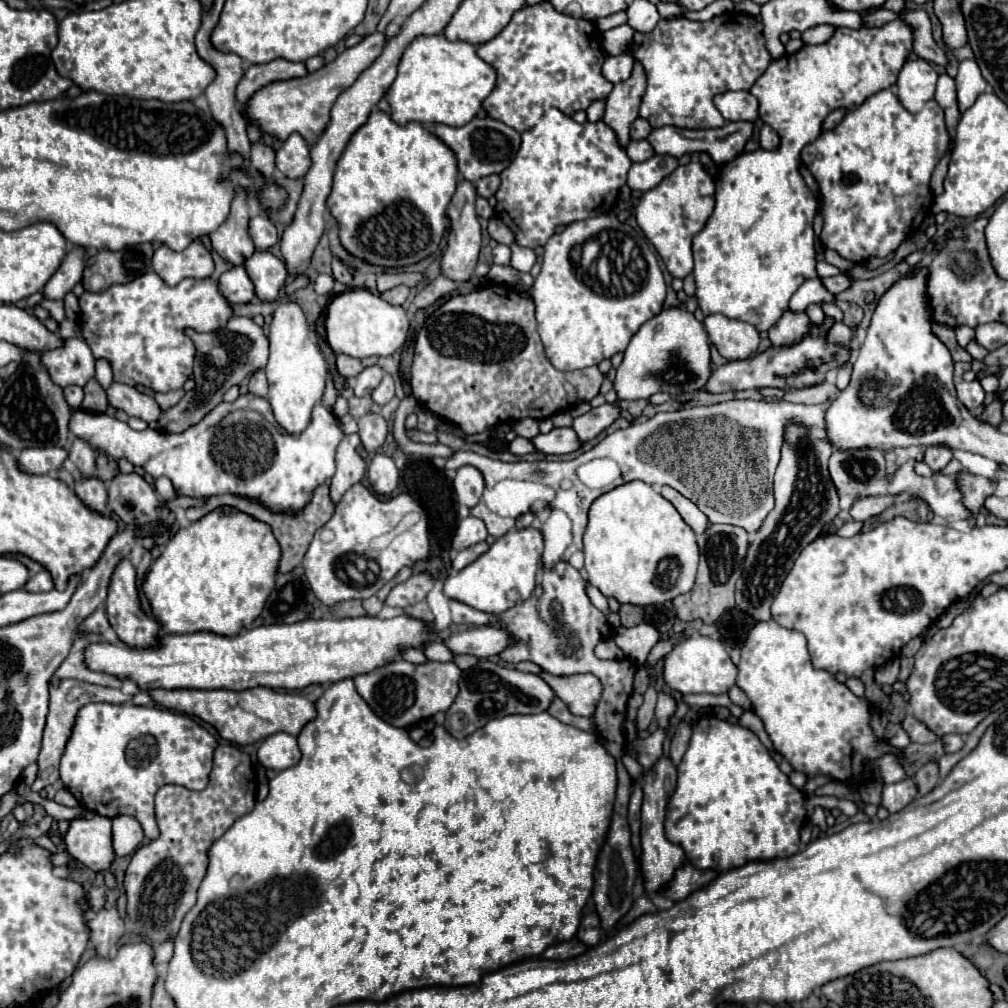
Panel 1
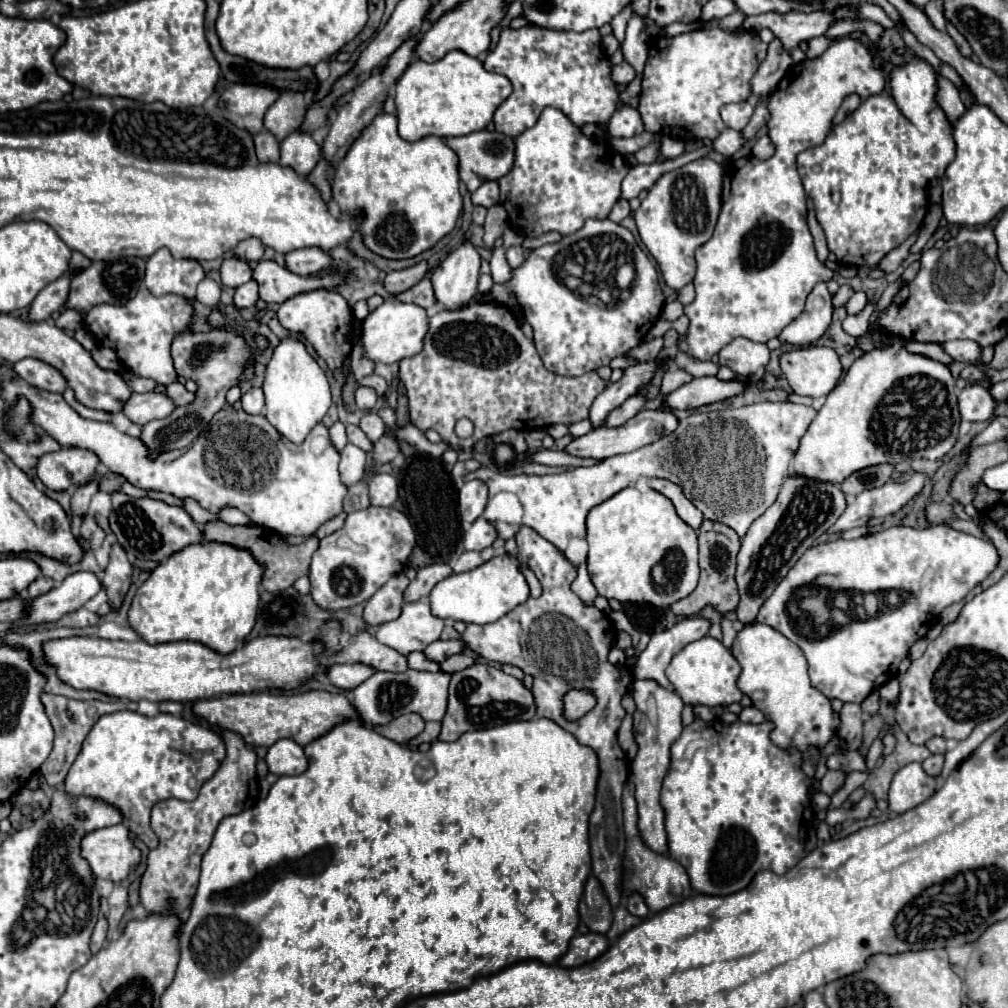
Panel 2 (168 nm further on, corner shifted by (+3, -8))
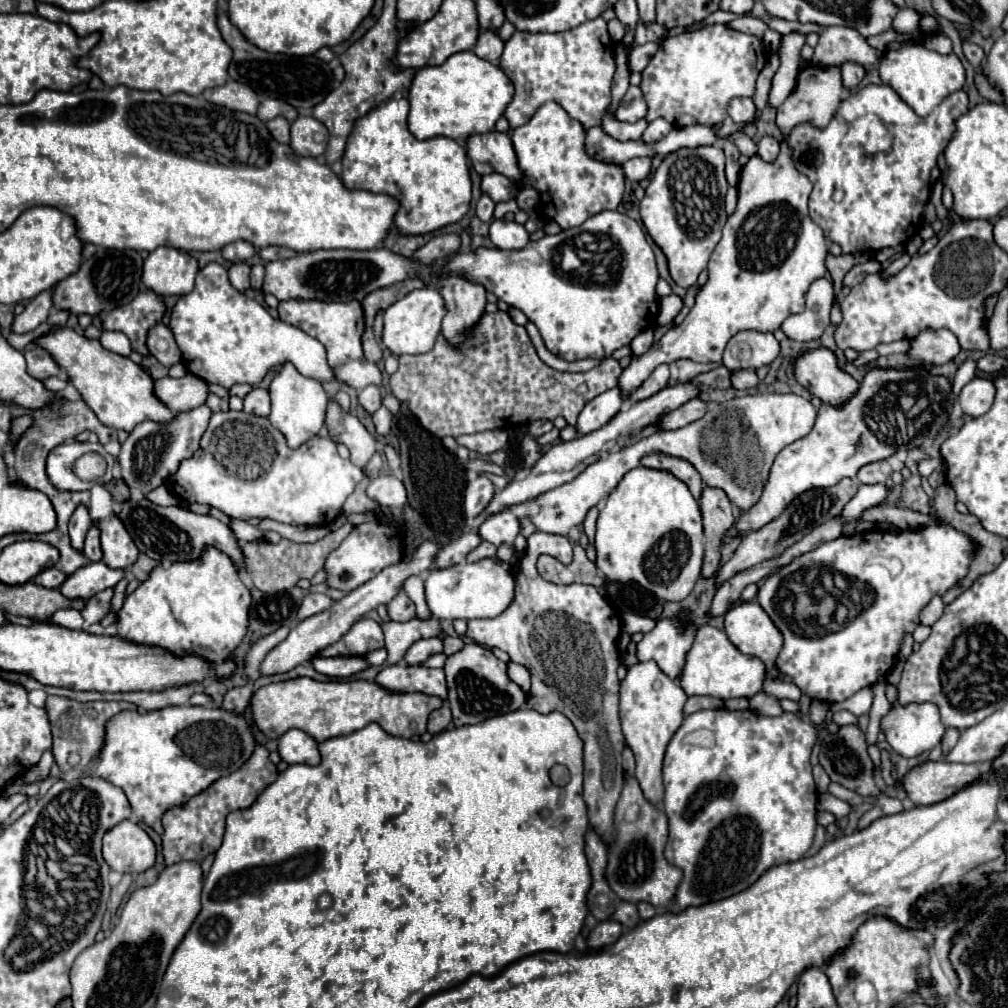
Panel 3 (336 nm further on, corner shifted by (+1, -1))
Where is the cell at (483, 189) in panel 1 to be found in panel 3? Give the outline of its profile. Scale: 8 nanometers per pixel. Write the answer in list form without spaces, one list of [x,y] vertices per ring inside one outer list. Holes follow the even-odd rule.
[[[500,173],[484,175],[484,177],[482,177],[482,183],[480,183],[480,189],[482,189],[482,193],[486,193],[494,203],[514,199],[516,193],[518,193],[518,185],[516,185],[512,179],[500,175]]]

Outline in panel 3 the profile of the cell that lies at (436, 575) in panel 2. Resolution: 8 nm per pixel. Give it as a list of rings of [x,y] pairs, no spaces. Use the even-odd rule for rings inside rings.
[[[464,533],[460,535],[454,543],[444,545],[434,559],[434,569],[446,569],[452,565],[462,563],[462,559],[466,559],[466,555],[480,543],[482,539],[478,537],[478,533]]]

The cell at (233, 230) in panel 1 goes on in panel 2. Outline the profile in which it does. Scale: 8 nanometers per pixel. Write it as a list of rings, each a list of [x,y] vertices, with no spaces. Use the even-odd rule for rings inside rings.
[[[228,258],[228,260],[224,260],[224,264],[220,268],[220,276],[222,276],[224,286],[238,288],[252,278],[252,270],[246,262],[242,262],[238,258]]]

